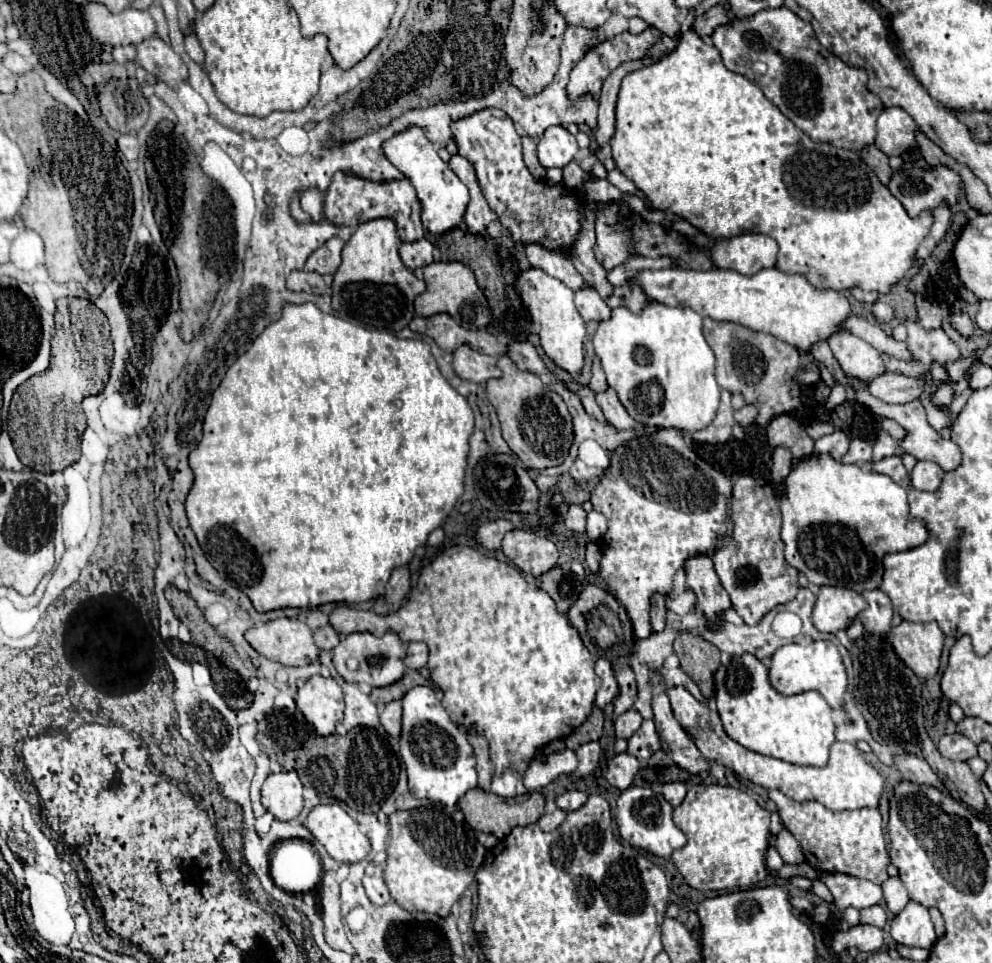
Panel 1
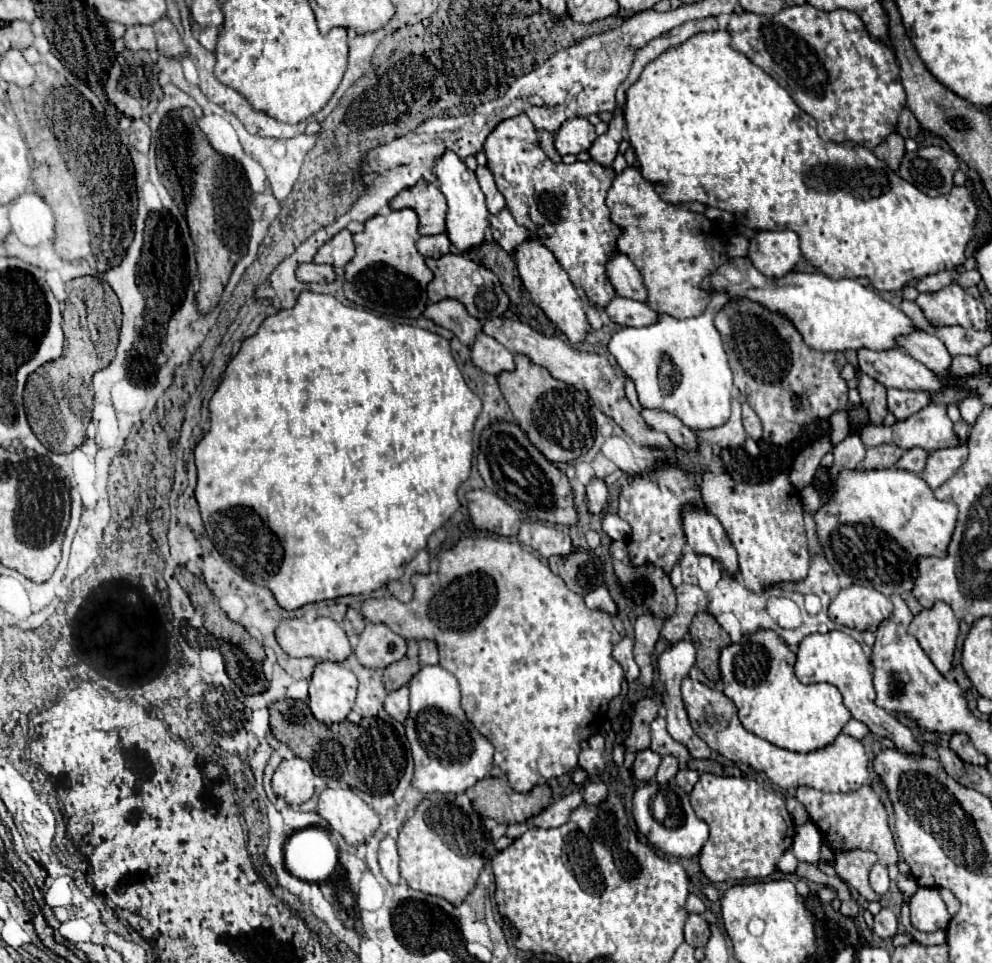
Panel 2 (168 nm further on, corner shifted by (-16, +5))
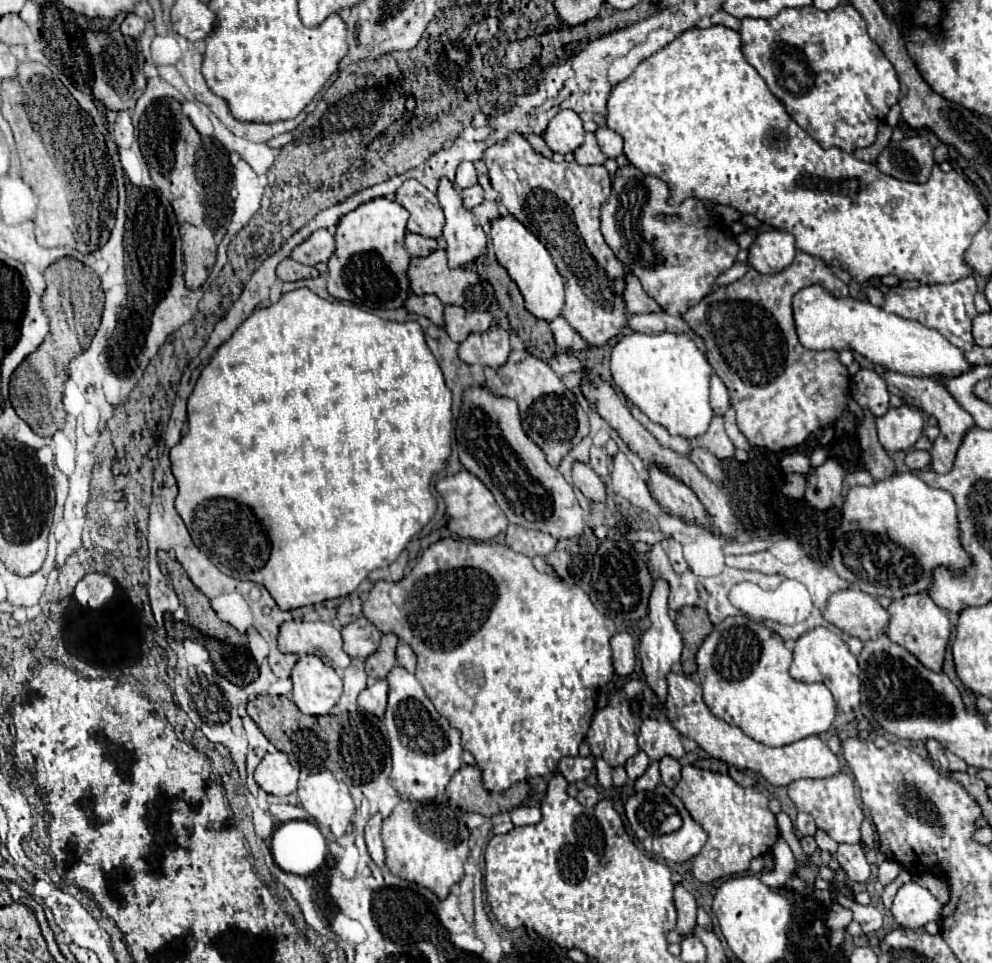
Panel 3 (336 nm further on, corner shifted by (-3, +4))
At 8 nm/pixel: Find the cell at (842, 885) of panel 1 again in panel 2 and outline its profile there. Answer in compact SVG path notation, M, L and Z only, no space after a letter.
M874 863L872 869L870 869L870 887L878 893L878 895L884 895L888 891L888 885L890 885L890 879L888 879L888 871L884 865L880 863Z

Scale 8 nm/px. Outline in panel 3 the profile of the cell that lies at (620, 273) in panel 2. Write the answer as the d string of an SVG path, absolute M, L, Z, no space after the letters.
M627 272L627 274L625 274L623 302L625 302L625 310L627 310L627 314L661 312L661 308L657 310L657 302L645 294L645 290L643 290L643 288L641 288L641 284L639 284L639 280L637 280L631 272Z

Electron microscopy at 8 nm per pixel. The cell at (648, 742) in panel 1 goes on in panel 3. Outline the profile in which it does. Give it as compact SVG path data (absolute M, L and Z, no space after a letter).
M647 718L641 724L637 740L639 740L639 748L651 760L661 760L663 756L671 756L679 760L685 754L681 746L681 734L665 718Z

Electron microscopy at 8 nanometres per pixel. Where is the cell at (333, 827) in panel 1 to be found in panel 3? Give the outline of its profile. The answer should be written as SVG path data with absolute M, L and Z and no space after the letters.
M329 770L301 780L297 794L307 814L319 826L329 828L335 838L351 830L357 806L349 790L345 790Z

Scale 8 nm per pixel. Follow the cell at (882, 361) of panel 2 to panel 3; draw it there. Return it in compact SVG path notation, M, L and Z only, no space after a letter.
M885 370L883 374L883 380L887 384L887 390L889 394L895 394L899 398L903 398L905 404L911 404L915 408L921 408L923 412L935 416L939 420L939 430L941 434L937 436L933 448L931 448L931 470L933 472L939 472L939 474L947 474L953 466L953 460L955 460L955 452L963 440L963 434L975 424L971 414L967 414L953 398L951 394L933 378L915 378L915 376L907 376L907 374L899 374L899 372L891 372L891 370Z

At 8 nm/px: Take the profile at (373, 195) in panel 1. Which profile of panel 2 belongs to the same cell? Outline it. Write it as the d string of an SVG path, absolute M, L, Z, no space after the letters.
M418 181L414 187L400 191L392 201L392 209L410 207L418 213L420 233L422 235L438 235L446 231L446 197L438 189L438 185L428 181Z

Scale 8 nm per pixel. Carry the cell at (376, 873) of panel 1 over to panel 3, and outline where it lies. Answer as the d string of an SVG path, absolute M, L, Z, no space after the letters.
M375 814L367 826L365 826L365 844L369 850L371 860L381 868L385 864L385 854L383 854L383 842L381 842L381 816Z

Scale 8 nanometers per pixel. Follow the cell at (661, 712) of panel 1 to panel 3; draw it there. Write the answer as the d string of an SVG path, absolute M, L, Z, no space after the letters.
M655 580L653 592L651 592L651 600L649 600L649 618L651 618L651 628L641 636L639 642L639 658L641 658L641 666L645 672L645 680L647 686L655 692L655 696L659 698L659 702L663 704L667 698L667 674L671 672L671 666L675 662L679 662L681 658L681 650L683 650L683 642L681 636L673 624L673 620L669 618L669 610L667 610L667 594L669 594L669 586L663 580Z

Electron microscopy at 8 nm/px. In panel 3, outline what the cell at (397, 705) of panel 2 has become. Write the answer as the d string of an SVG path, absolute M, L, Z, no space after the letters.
M377 680L371 686L367 686L361 696L359 696L359 704L373 716L383 718L385 710L387 710L387 682L385 680Z

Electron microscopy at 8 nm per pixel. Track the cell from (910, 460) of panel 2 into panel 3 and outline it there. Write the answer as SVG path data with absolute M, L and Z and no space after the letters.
M909 450L907 456L905 456L905 464L911 468L911 470L923 470L925 466L929 466L929 452L921 452L921 450Z

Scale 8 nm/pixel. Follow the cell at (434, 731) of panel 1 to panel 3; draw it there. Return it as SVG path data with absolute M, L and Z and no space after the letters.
M395 666L387 676L387 682L389 682L389 706L383 722L389 732L389 748L393 760L391 786L403 798L409 796L413 796L415 800L435 798L439 792L445 790L453 774L463 766L461 734L447 722L447 718L443 718L435 710L415 674L407 672L403 666Z

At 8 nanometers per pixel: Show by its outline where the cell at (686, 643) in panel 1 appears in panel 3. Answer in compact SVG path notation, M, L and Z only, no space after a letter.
M699 606L681 608L675 614L675 624L677 624L677 630L685 644L683 656L681 656L681 666L683 666L683 672L689 676L697 670L697 662L695 662L697 650L703 644L703 640L713 632L713 624L709 622L707 612Z

